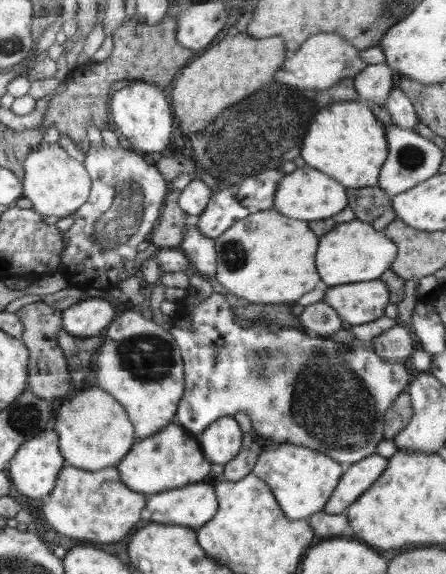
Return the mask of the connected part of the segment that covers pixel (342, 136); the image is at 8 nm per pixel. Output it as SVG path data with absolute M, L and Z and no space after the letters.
M337 101L322 109L316 115L300 152L306 165L334 177L345 188L376 186L387 155L385 127L370 107L357 101Z

